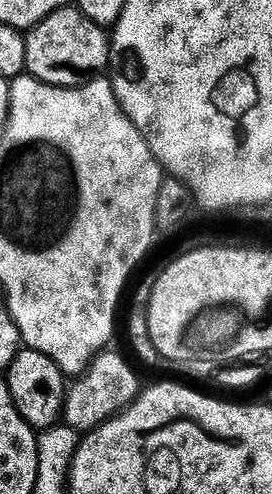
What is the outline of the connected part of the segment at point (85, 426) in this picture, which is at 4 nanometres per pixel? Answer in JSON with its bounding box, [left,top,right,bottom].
[65,348,144,432]

